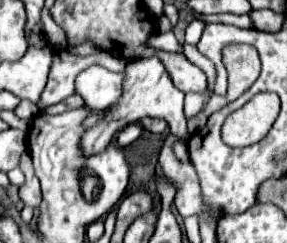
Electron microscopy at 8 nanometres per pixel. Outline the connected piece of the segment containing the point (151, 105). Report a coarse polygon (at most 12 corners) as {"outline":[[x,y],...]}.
{"outline":[[160,57],[126,65],[124,95],[108,119],[84,133],[86,155],[102,151],[122,127],[166,119],[188,141],[184,93]]}

